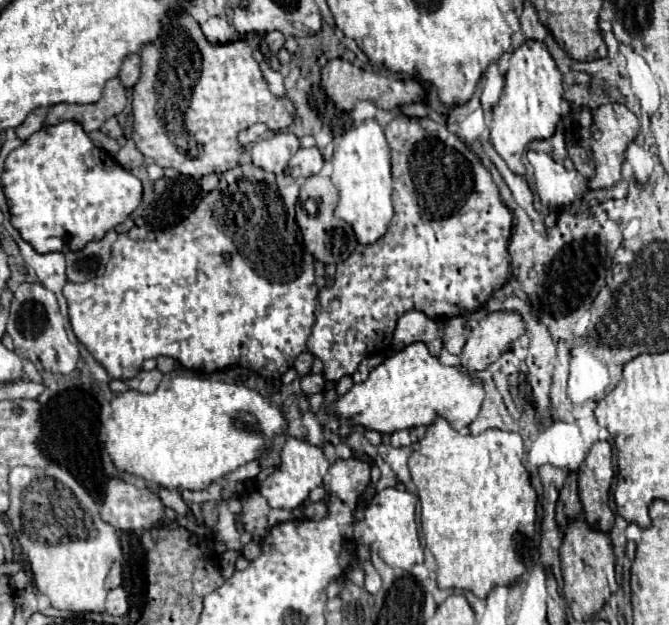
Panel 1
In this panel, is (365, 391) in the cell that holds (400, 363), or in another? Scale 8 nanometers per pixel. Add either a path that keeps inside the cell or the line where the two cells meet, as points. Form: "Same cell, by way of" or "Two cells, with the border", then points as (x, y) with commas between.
Same cell, by way of (385, 394)

